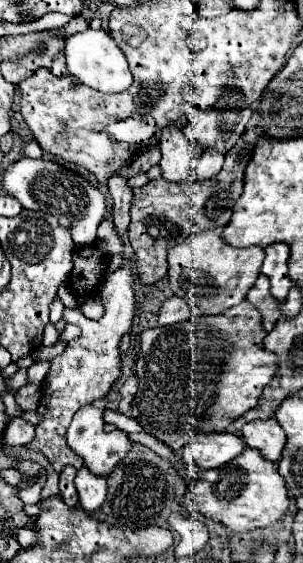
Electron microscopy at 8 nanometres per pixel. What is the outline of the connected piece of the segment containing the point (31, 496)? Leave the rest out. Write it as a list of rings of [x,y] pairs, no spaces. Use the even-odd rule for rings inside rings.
[[[37,480],[33,486],[29,486],[29,488],[23,488],[19,494],[21,494],[21,500],[25,502],[24,504],[39,504],[41,502],[41,498],[39,498],[39,492],[41,492],[41,488],[43,488],[43,480]]]

